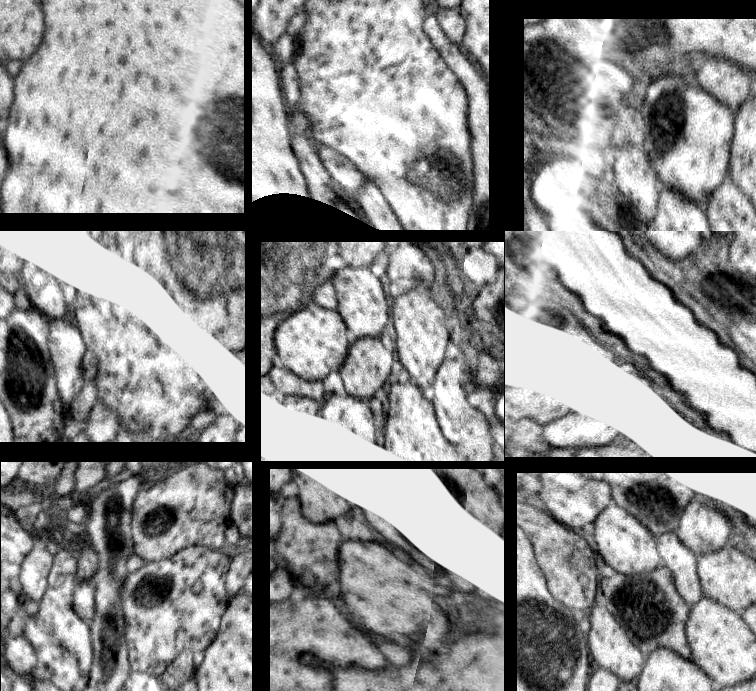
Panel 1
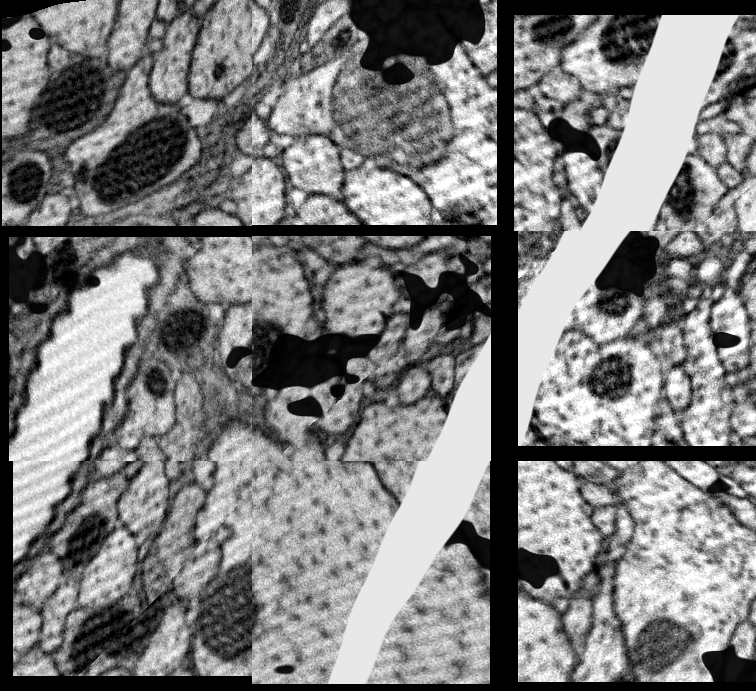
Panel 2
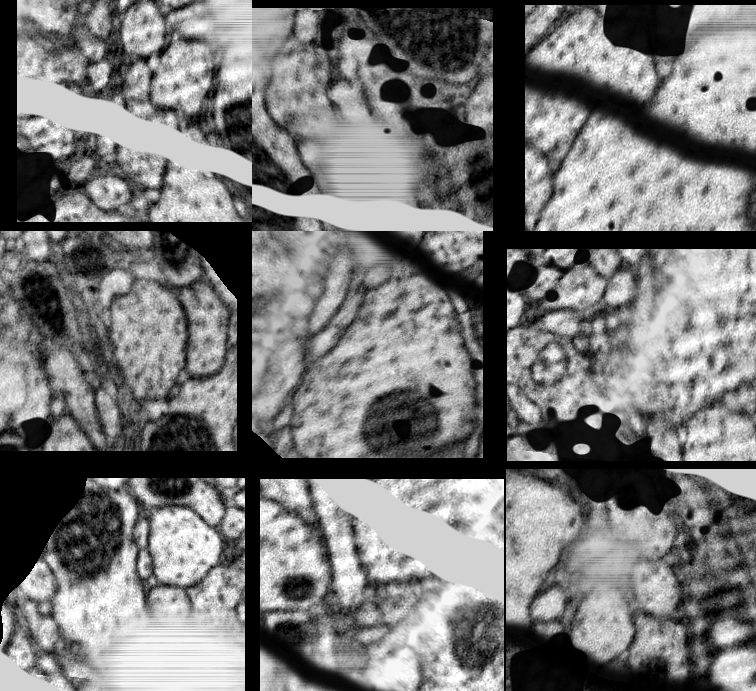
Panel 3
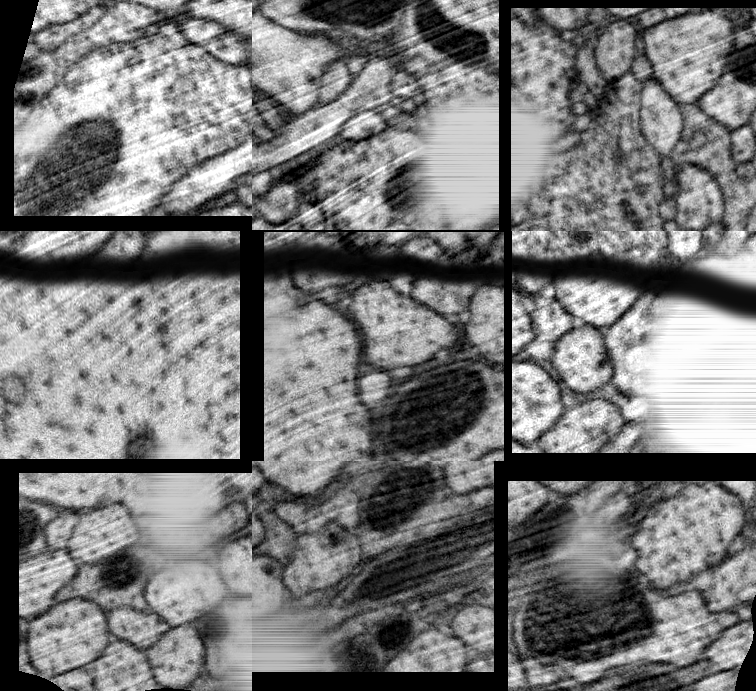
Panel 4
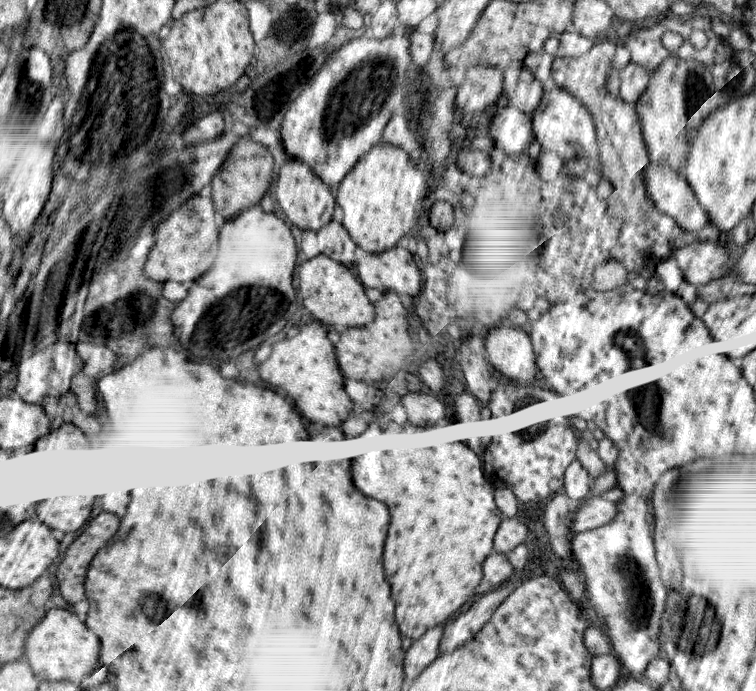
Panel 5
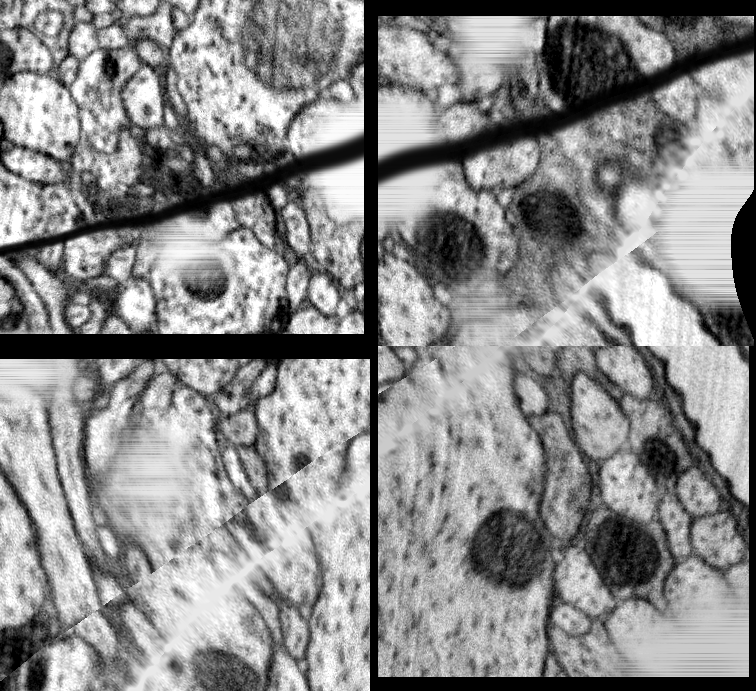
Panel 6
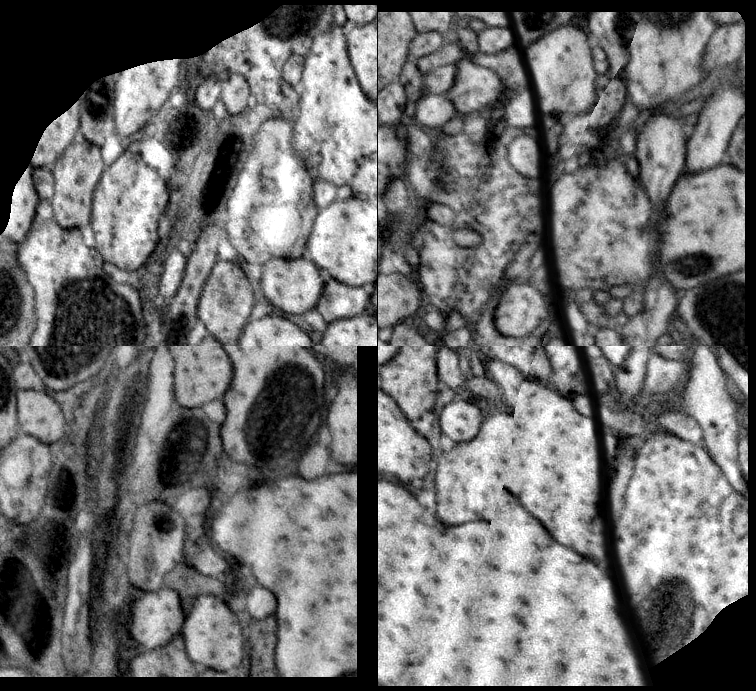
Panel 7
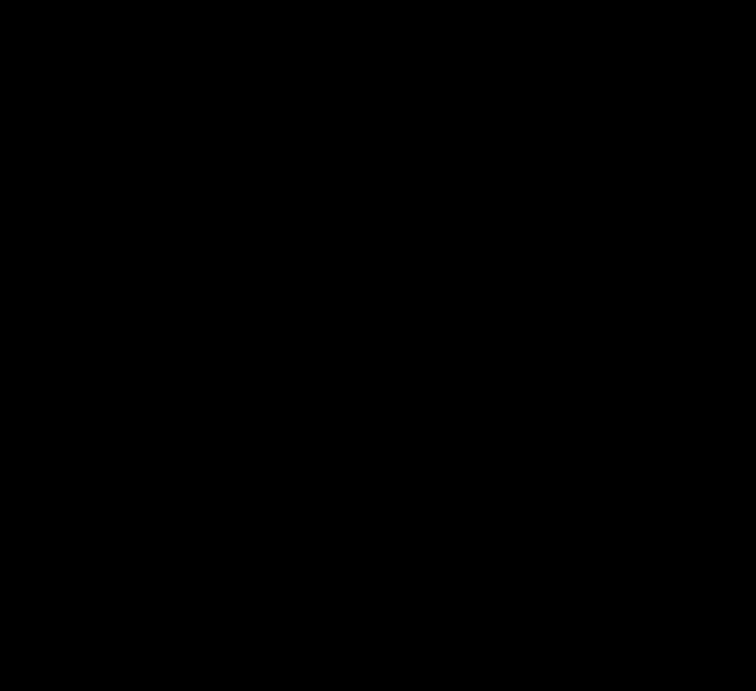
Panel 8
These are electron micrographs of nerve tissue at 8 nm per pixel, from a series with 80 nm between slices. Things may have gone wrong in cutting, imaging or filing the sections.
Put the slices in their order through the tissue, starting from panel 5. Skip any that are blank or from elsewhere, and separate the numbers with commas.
5, 4, 7, 3, 6, 2, 1

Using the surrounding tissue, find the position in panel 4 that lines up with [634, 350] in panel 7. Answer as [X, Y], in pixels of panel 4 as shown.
[346, 108]

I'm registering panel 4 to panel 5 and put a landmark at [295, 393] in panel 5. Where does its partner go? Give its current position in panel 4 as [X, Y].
[378, 327]

